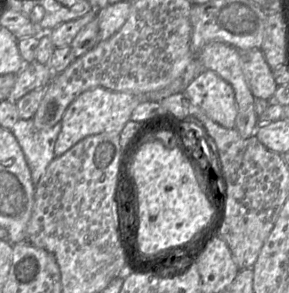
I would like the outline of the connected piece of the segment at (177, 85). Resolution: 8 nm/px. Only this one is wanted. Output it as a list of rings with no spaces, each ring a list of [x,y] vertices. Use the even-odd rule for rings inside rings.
[[[197,55],[188,65],[185,72],[168,86],[145,94],[133,94],[127,92],[114,92],[102,87],[87,90],[79,95],[66,109],[61,120],[61,131],[54,146],[55,157],[60,157],[80,140],[101,133],[120,134],[126,123],[130,120],[133,110],[142,101],[161,102],[164,98],[173,94],[184,92],[189,84],[199,74],[206,70]]]

